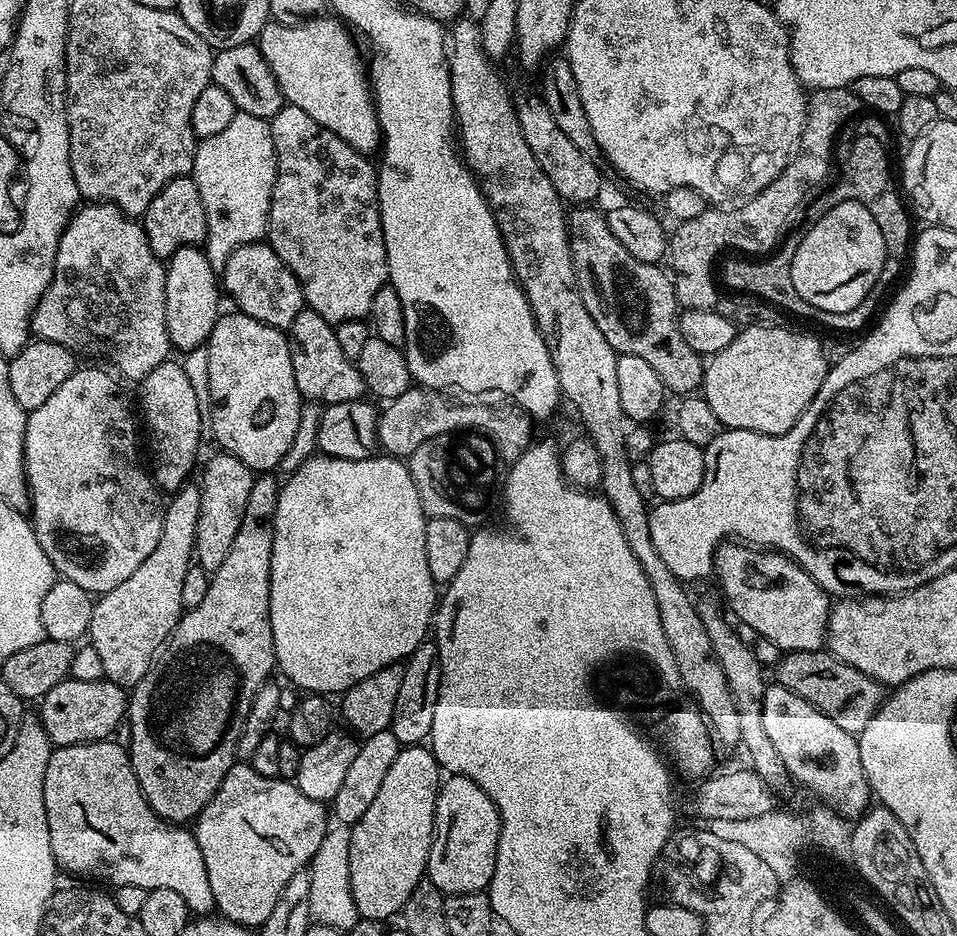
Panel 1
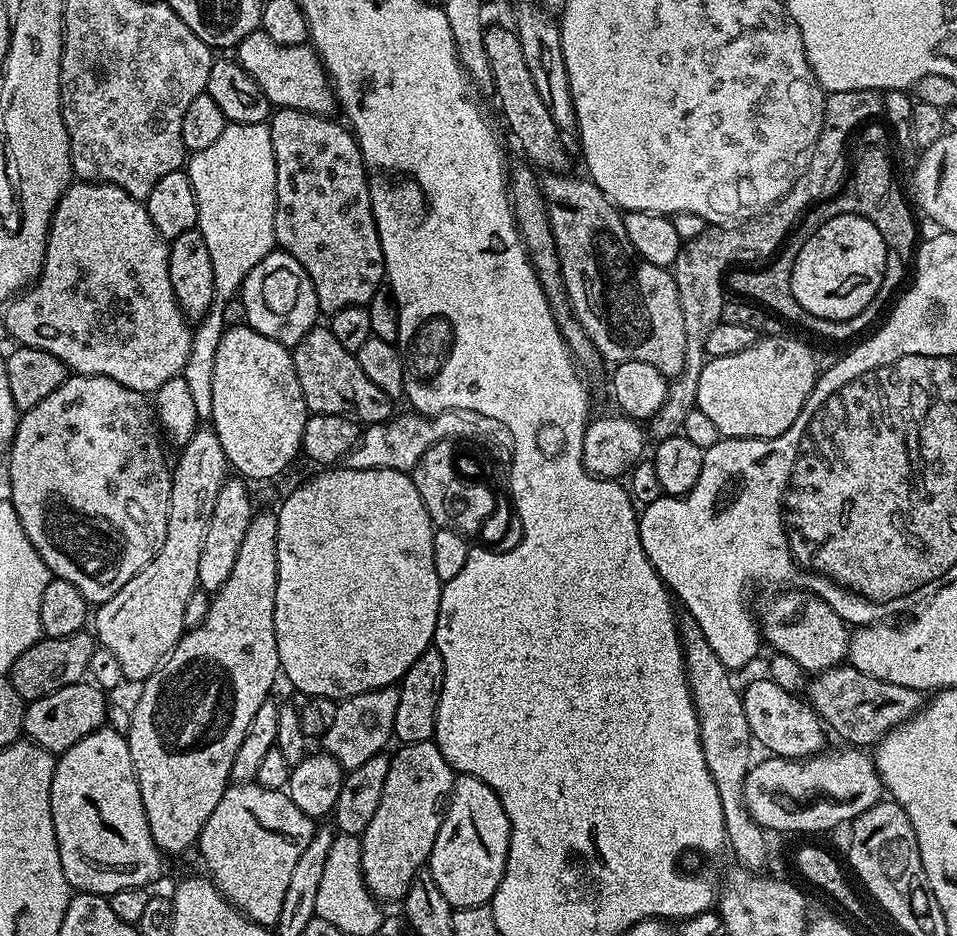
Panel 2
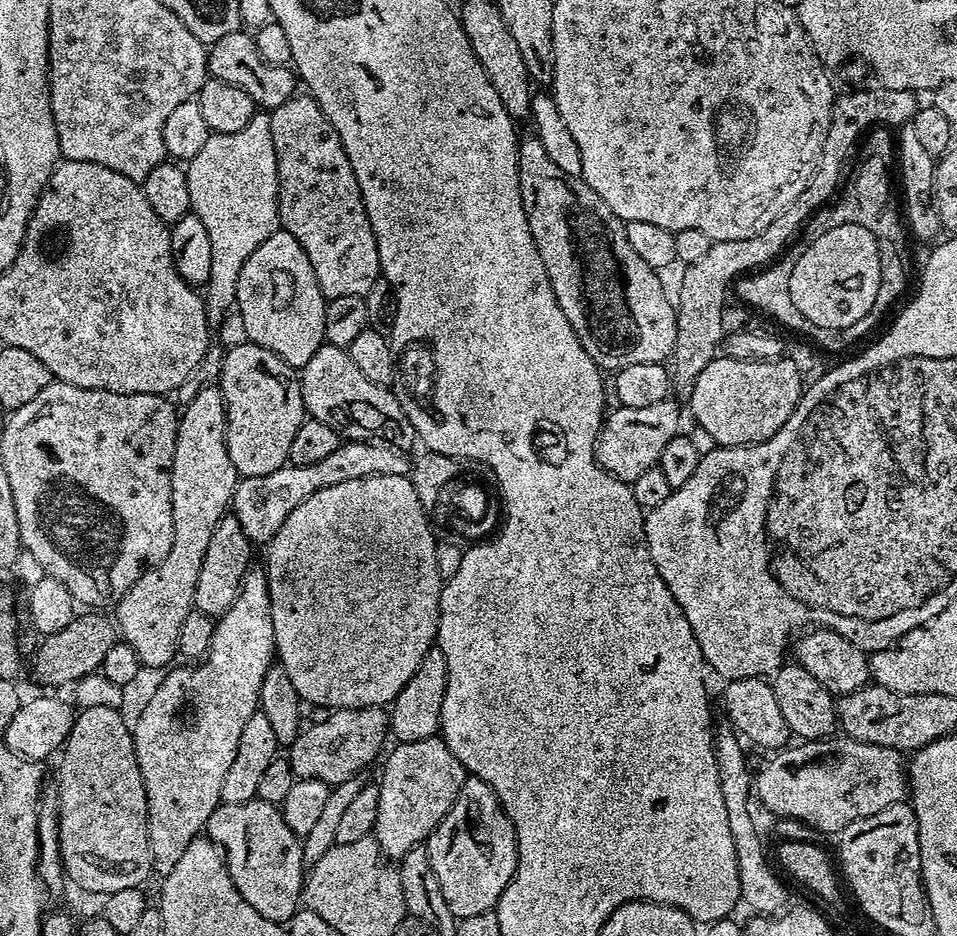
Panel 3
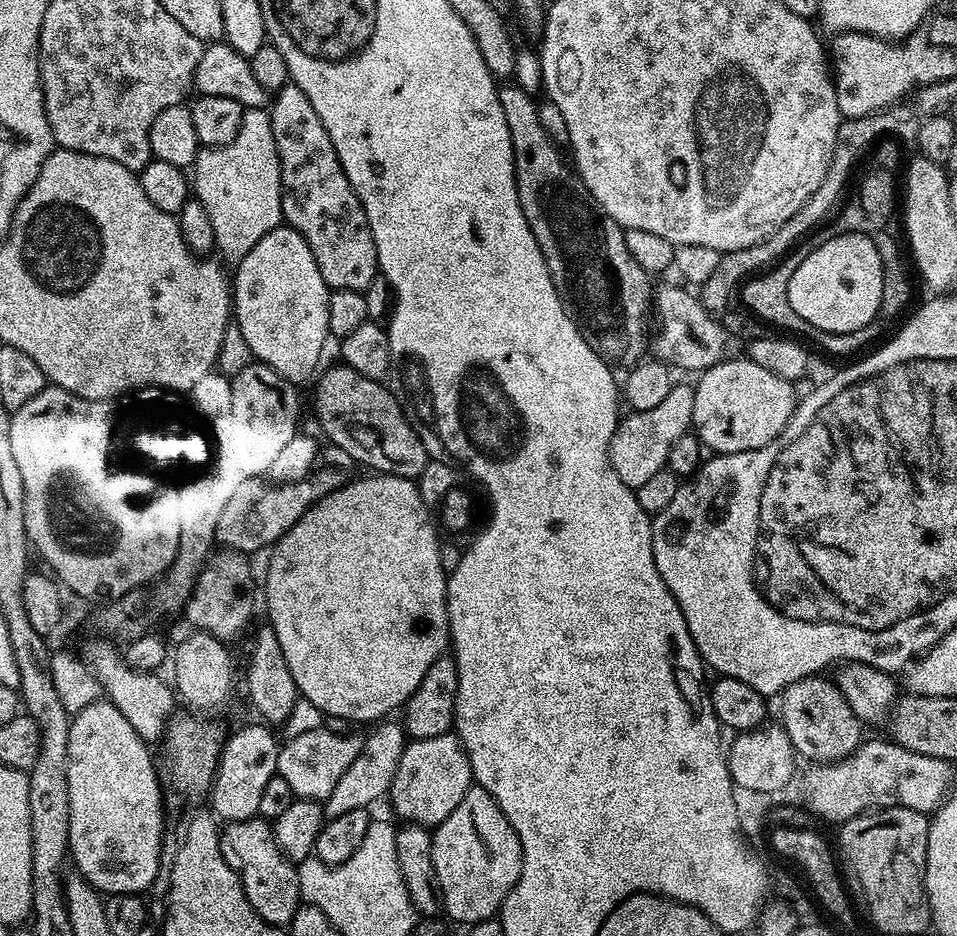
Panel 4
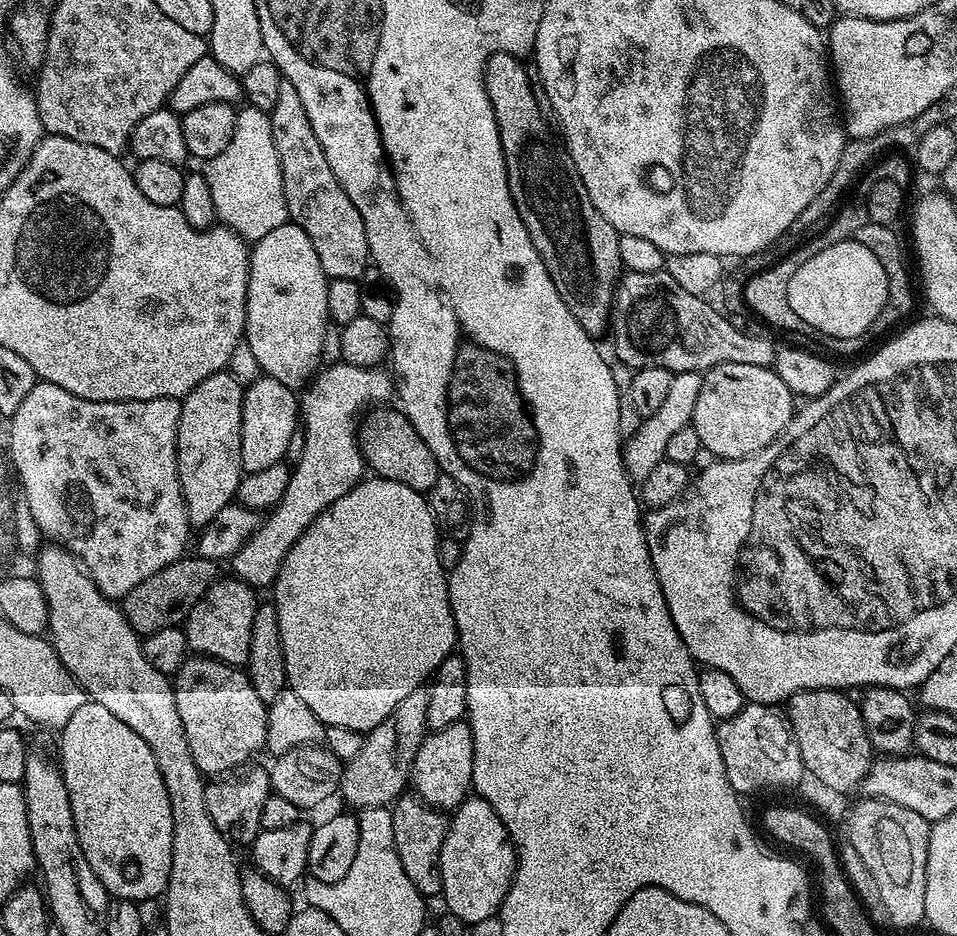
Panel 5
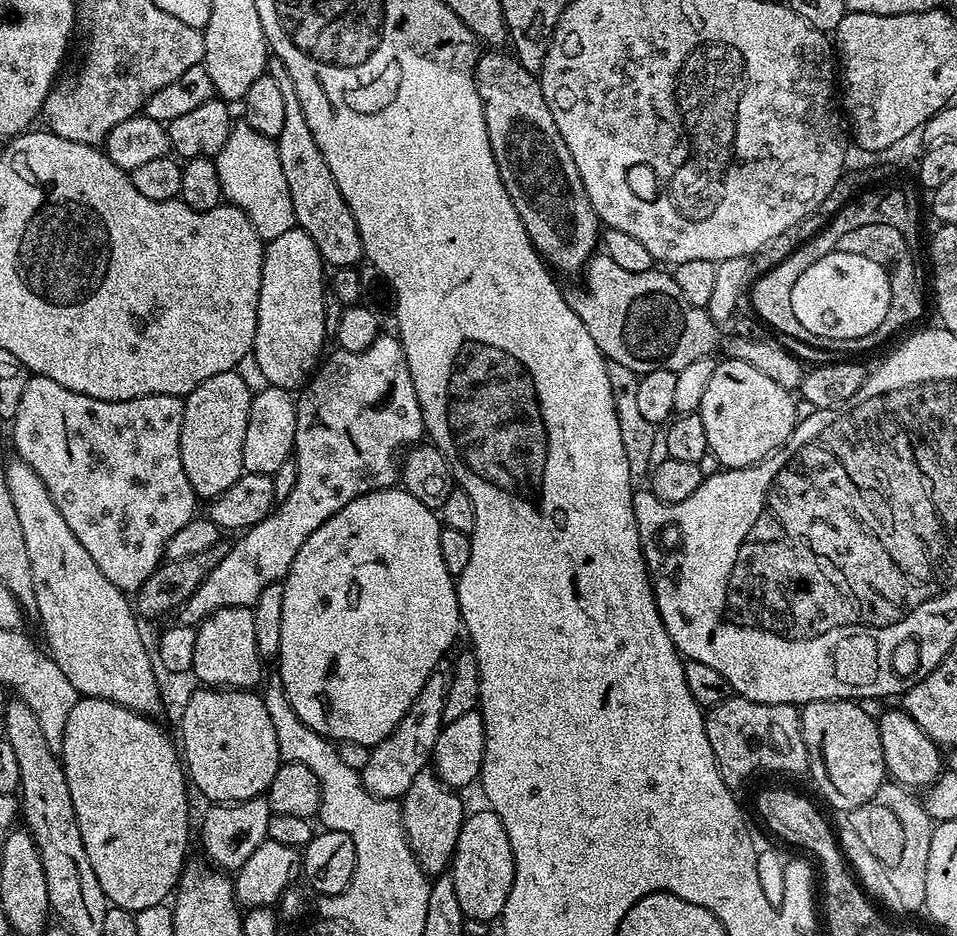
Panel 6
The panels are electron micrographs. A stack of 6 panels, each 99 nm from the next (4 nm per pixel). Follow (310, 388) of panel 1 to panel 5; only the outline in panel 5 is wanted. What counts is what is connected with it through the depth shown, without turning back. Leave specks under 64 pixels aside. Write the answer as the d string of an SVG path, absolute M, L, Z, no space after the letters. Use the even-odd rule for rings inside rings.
M380 406L363 417L358 428L360 453L364 456L365 465L371 471L373 468L376 471L373 473L379 479L402 482L402 486L410 486L410 490L426 494L442 474L440 463L434 458L434 454L430 454L430 446L422 442L418 430L414 430L403 411L393 408Z

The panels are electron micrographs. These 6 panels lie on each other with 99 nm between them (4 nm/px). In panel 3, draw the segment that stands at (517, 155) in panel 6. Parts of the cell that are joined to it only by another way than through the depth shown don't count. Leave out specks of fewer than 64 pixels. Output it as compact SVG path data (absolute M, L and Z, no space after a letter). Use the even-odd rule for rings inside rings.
M537 138L521 139L519 145L518 182L530 234L538 246L542 266L546 266L554 298L558 298L558 306L562 306L562 314L566 314L566 322L570 322L586 354L590 354L601 370L638 366L638 362L664 364L676 348L677 305L673 297L671 300L664 293L661 273L638 258L626 239L625 221L612 213L610 206L606 206L606 202L590 190L584 179L566 174L557 163L552 162Z

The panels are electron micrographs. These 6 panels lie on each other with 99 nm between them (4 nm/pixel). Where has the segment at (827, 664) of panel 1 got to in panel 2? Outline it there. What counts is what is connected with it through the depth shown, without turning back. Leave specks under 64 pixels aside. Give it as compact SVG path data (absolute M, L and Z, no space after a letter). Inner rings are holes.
M851 666L831 668L813 675L806 684L807 703L829 729L852 746L875 746L882 737L914 715L922 704L922 693L906 686L894 686L894 682L882 682L882 678L870 678L862 670Z

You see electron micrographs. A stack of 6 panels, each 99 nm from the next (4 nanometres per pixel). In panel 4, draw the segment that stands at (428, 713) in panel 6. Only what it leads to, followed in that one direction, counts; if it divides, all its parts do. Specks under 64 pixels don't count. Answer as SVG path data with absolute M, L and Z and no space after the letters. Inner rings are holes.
M380 722L375 725L376 728L367 737L363 737L360 753L354 762L346 769L346 774L338 778L334 790L330 790L328 799L323 801L325 817L331 818L338 814L350 814L350 810L359 808L371 809L375 800L380 800L389 795L394 774L398 770L398 764L402 762L402 754L406 743L406 733L403 723L388 724L392 722Z

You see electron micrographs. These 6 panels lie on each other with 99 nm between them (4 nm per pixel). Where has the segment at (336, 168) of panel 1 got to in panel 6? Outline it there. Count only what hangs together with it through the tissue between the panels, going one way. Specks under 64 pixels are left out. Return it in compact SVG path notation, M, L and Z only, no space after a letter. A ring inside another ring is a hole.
M275 58L269 59L266 72L274 78L274 82L278 82L286 109L282 134L274 139L278 162L282 162L282 174L290 189L290 202L294 202L296 227L310 234L325 265L332 268L355 268L365 259L358 222L354 222L354 214L350 214L350 206L346 206L346 198L342 198L342 190L338 190L338 182L334 182L334 174L330 174L330 166L326 166L326 158L322 158L322 150L318 150L314 134L310 134L306 114L302 114L302 102L298 102L298 90L294 90L294 78L290 78L286 66L282 66L282 62Z

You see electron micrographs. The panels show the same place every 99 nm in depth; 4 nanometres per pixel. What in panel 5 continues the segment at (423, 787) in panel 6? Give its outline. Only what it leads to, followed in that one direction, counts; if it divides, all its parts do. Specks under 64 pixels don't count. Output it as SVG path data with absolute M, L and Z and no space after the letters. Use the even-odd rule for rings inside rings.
M405 794L391 805L394 822L394 846L398 850L398 859L402 862L402 870L406 870L406 878L410 878L414 890L418 890L425 898L439 897L442 893L442 870L440 855L442 844L448 833L449 817L439 808L433 808L415 794Z

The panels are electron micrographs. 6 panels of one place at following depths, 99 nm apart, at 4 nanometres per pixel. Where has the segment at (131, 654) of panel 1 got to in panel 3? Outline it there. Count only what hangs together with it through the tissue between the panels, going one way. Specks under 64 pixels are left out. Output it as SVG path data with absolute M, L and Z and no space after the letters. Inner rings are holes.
M201 387L194 402L183 405L179 413L174 462L170 474L174 522L170 554L166 554L166 558L162 558L162 562L153 568L145 568L138 582L134 582L134 586L130 586L130 590L114 606L114 613L116 612L114 624L118 629L119 639L131 646L145 668L167 669L173 663L171 660L177 659L180 647L178 634L182 634L182 622L186 622L186 614L194 610L194 590L198 586L198 574L202 571L202 558L206 558L206 546L210 546L210 537L214 535L218 522L229 511L232 503L232 495L238 483L238 473L234 462L230 462L230 454L226 446L227 429L228 419L219 387Z

